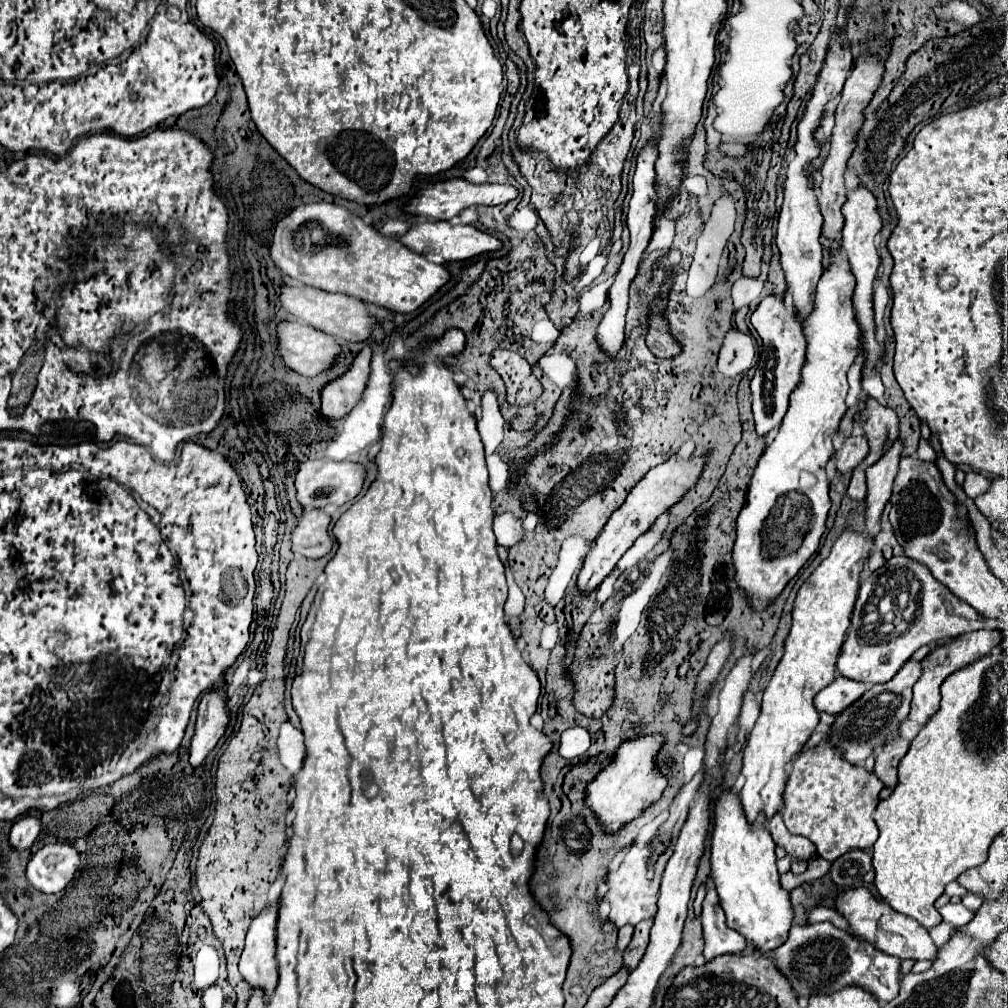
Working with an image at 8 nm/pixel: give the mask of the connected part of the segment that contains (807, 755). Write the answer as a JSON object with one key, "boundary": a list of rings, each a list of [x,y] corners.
{"boundary":[[[819,743],[795,759],[787,781],[787,809],[783,809],[783,821],[791,833],[807,837],[815,845],[817,855],[831,863],[847,851],[873,847],[879,835],[873,823],[873,811],[883,787],[875,771],[853,767],[853,763],[843,759],[841,749],[831,743]]]}

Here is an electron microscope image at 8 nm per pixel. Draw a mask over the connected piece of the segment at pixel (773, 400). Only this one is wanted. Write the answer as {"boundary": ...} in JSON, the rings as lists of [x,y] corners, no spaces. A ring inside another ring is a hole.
{"boundary":[[[767,295],[751,315],[751,325],[755,327],[757,335],[761,337],[761,353],[755,367],[755,377],[751,381],[753,393],[753,415],[759,435],[767,435],[775,429],[789,405],[789,395],[799,383],[799,369],[805,361],[805,337],[801,331],[801,323],[795,315],[795,309],[787,305],[785,297]]]}

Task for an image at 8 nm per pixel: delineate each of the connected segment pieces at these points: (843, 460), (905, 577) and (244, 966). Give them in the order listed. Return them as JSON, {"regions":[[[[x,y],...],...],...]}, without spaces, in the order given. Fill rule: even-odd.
{"regions":[[[[849,437],[839,453],[835,453],[835,465],[839,473],[847,473],[855,469],[869,455],[867,437]]],[[[891,557],[887,567],[883,565],[877,569],[859,589],[851,627],[847,631],[847,641],[843,645],[841,657],[837,659],[837,673],[841,677],[873,685],[887,683],[919,647],[939,639],[959,637],[977,629],[1005,631],[1005,625],[999,619],[993,621],[979,617],[973,609],[969,609],[969,605],[957,601],[957,597],[943,583],[935,581],[931,571],[917,561],[909,557]],[[885,593],[893,595],[893,609],[873,623],[871,613],[877,611],[877,603]]],[[[279,901],[267,905],[255,921],[251,921],[247,943],[241,955],[239,971],[253,987],[263,987],[267,997],[277,987],[277,911]]]]}

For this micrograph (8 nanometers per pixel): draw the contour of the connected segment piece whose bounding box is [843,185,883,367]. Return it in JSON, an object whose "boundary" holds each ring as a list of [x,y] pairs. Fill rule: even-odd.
{"boundary":[[[863,185],[855,187],[853,191],[847,193],[847,201],[843,205],[843,215],[845,215],[845,227],[843,227],[843,249],[849,257],[849,265],[855,273],[857,287],[855,287],[855,313],[857,321],[861,327],[861,347],[867,353],[865,367],[871,367],[879,357],[881,357],[881,345],[875,337],[875,319],[873,319],[873,281],[879,265],[879,253],[875,247],[875,235],[883,227],[883,219],[879,215],[879,205],[877,197]]]}

